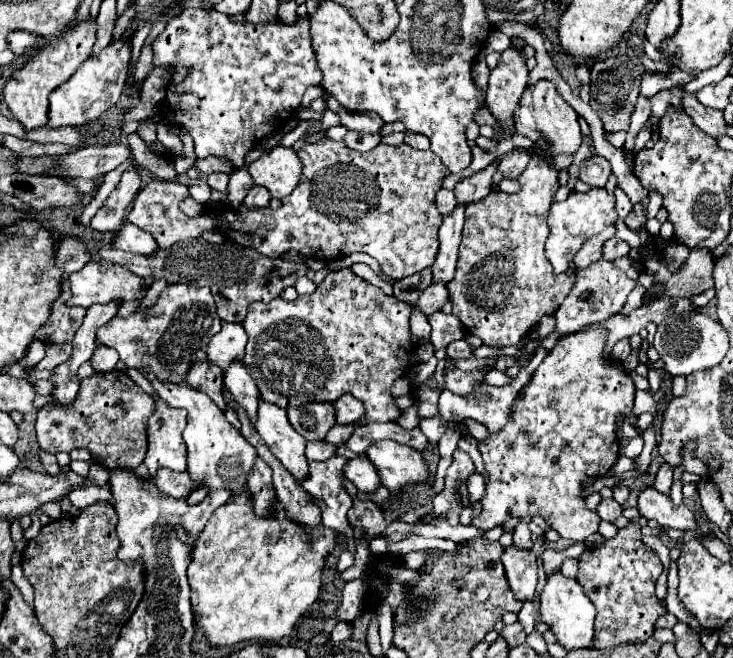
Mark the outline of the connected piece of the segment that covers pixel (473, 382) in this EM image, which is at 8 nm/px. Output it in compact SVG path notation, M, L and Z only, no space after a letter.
M444 371L444 389L458 393L458 395L468 395L478 383L482 383L484 371L478 373L464 373L464 371Z

